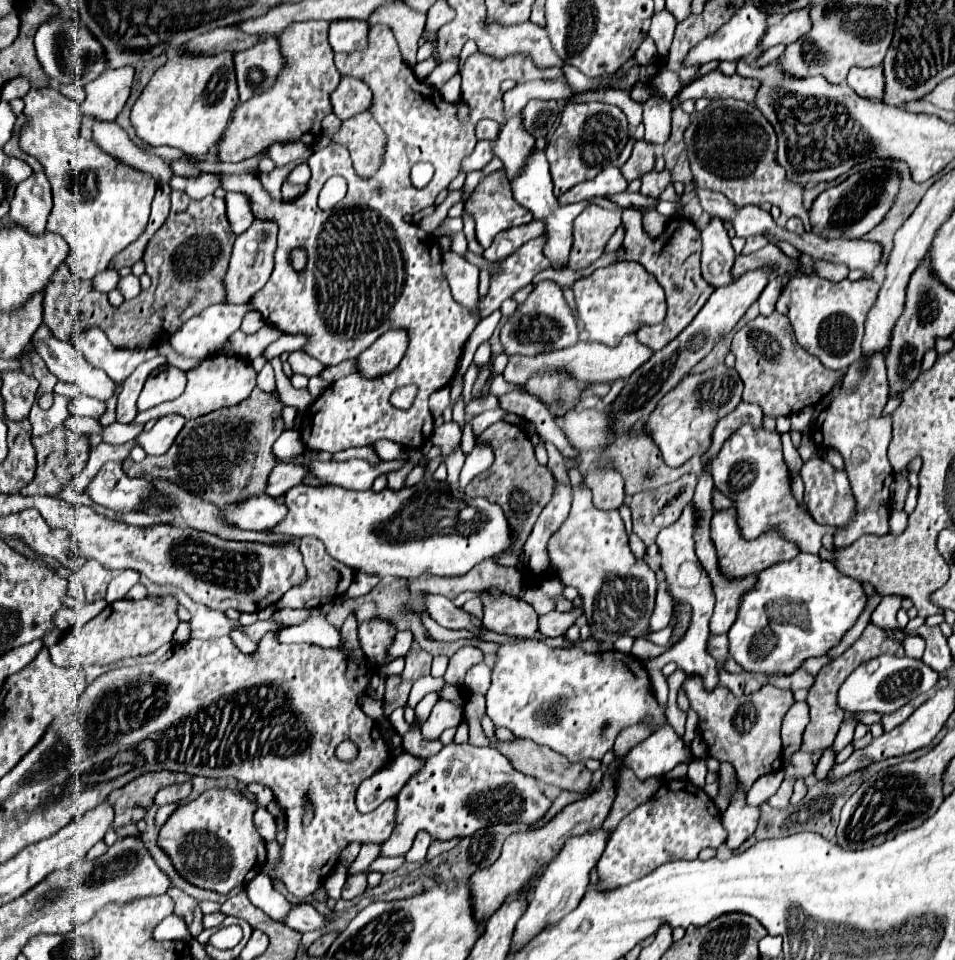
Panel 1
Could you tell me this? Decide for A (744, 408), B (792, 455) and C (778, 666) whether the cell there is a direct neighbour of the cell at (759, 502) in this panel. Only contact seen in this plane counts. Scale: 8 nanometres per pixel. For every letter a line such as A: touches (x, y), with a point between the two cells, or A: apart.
A: touches (729, 437)
B: touches (783, 456)
C: touches (809, 553)

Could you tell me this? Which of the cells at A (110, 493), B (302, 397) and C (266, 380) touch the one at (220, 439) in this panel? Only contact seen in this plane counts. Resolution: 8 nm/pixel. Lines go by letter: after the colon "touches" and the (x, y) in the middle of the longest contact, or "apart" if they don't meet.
A: touches (130, 475)
B: touches (279, 399)
C: touches (265, 391)

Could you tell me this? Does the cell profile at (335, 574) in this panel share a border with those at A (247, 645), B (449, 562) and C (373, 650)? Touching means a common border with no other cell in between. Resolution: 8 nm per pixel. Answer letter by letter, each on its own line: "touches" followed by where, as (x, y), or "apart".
A: apart
B: touches (328, 553)
C: apart

